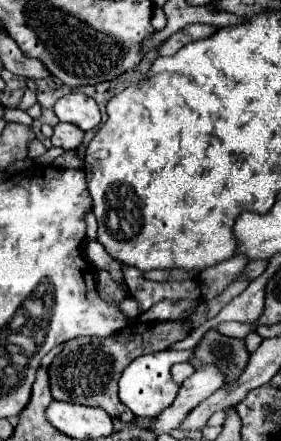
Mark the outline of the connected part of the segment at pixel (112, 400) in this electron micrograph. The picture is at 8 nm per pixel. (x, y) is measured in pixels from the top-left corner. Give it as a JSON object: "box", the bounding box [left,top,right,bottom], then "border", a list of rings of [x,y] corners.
{"box":[50,278,250,422],"border":[[[244,278],[238,282],[232,282],[216,300],[208,302],[206,306],[200,306],[190,316],[190,324],[182,324],[178,320],[176,322],[172,322],[172,320],[152,322],[152,326],[136,322],[108,338],[76,338],[76,340],[66,342],[64,350],[54,358],[54,362],[50,366],[52,398],[74,402],[74,404],[84,404],[84,406],[98,406],[98,408],[104,408],[112,418],[120,418],[122,422],[132,422],[134,414],[118,398],[118,378],[124,372],[124,368],[128,366],[128,362],[132,362],[138,356],[148,354],[148,352],[168,350],[174,342],[184,340],[196,326],[214,318],[218,314],[218,310],[222,310],[248,284],[250,284],[250,280],[244,280]]]}

